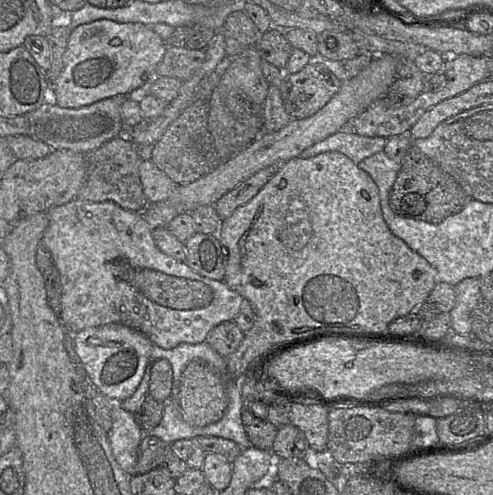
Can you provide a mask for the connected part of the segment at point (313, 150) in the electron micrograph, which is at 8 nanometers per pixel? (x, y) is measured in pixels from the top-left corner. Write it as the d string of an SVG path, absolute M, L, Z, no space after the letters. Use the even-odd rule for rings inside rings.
M342 129L306 148L299 156L310 158L324 152L340 152L359 164L375 153L384 151L385 143L384 137L362 136L349 129Z

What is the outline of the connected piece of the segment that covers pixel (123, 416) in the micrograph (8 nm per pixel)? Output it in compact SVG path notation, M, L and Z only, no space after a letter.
M115 404L108 441L118 465L130 476L136 474L137 450L143 436L144 431L134 413L124 410L121 404Z

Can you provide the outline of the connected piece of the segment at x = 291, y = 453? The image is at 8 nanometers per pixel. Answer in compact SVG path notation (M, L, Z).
M289 423L278 427L270 451L275 459L305 459L310 455L310 446L305 434Z

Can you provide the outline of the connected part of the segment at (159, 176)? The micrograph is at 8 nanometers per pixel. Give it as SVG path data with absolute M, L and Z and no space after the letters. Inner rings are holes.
M150 160L141 161L139 176L143 193L149 203L165 201L176 187L176 184Z

